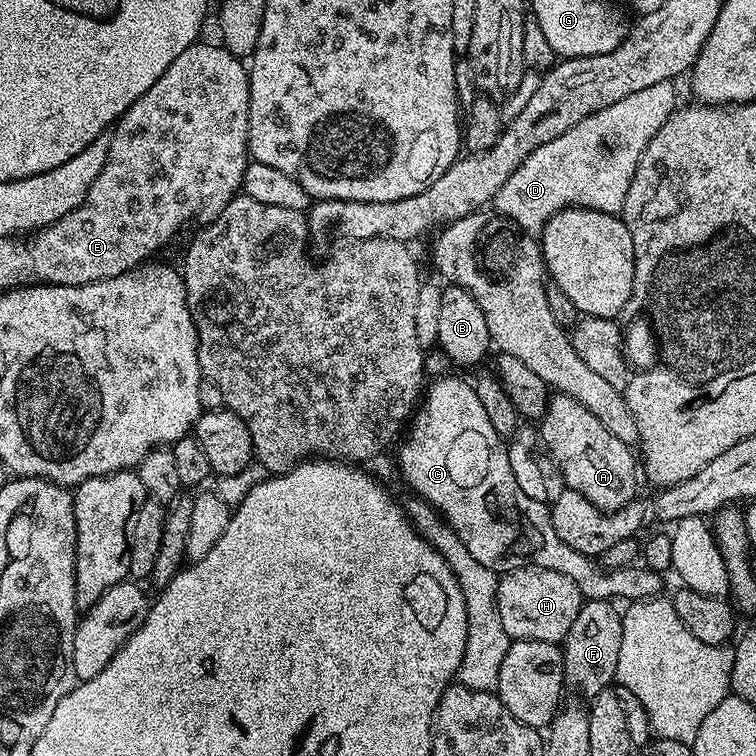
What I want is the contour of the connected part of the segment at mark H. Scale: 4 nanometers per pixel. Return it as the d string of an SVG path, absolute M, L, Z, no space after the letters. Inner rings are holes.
M516 568L503 573L496 582L496 605L498 618L502 618L504 632L512 640L537 640L559 645L566 638L578 610L582 597L578 586L566 574L545 568Z

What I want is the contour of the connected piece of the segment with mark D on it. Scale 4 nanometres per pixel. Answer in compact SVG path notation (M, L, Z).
M669 80L646 86L646 90L638 90L622 102L590 114L554 142L534 150L496 192L495 211L513 220L526 234L543 232L546 222L563 208L623 213L626 190L630 190L642 150L650 146L650 138L678 107L676 86Z

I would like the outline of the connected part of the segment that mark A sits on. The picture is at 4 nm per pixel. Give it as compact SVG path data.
M553 395L538 427L545 446L552 451L550 459L564 475L567 487L578 490L578 494L606 513L617 512L637 499L638 460L633 449L614 438L614 434L610 434L610 430L582 406L582 402L569 396Z

